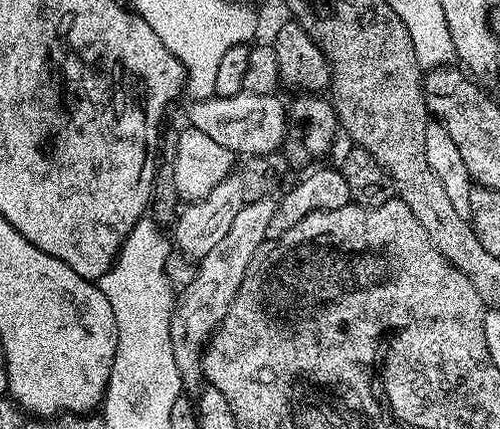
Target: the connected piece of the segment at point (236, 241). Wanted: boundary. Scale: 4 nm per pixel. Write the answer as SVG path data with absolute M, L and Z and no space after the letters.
M273 196L247 201L240 215L236 215L228 235L224 235L224 239L220 239L220 243L216 243L216 247L212 247L212 251L208 251L208 255L204 255L197 262L192 283L188 283L188 287L184 287L177 294L174 314L170 320L172 355L176 355L176 367L187 390L197 390L203 380L202 355L206 352L215 329L228 315L244 281L249 261L267 240L266 228L268 223L272 223L272 215L277 206L278 202Z

